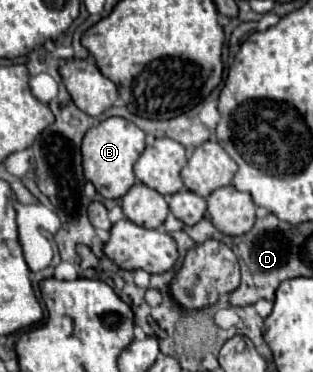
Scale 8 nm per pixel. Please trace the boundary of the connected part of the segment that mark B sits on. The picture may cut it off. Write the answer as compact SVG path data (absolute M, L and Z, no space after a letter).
M107 118L85 132L81 142L83 174L103 198L121 198L133 184L133 164L145 150L145 132L125 118Z

